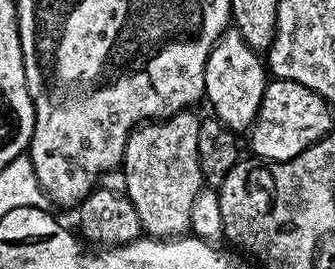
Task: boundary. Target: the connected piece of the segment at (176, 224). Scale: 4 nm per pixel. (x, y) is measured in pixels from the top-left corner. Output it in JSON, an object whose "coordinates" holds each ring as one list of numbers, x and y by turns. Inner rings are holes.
{"coordinates":[[191,109,181,110,179,114,172,114,168,118,145,122,128,136,122,163,122,190,134,204,134,212,138,212,138,220,142,220,142,231,145,235,154,238,178,238,189,233,191,208,205,185,198,158,198,130,201,119,192,113]]}

